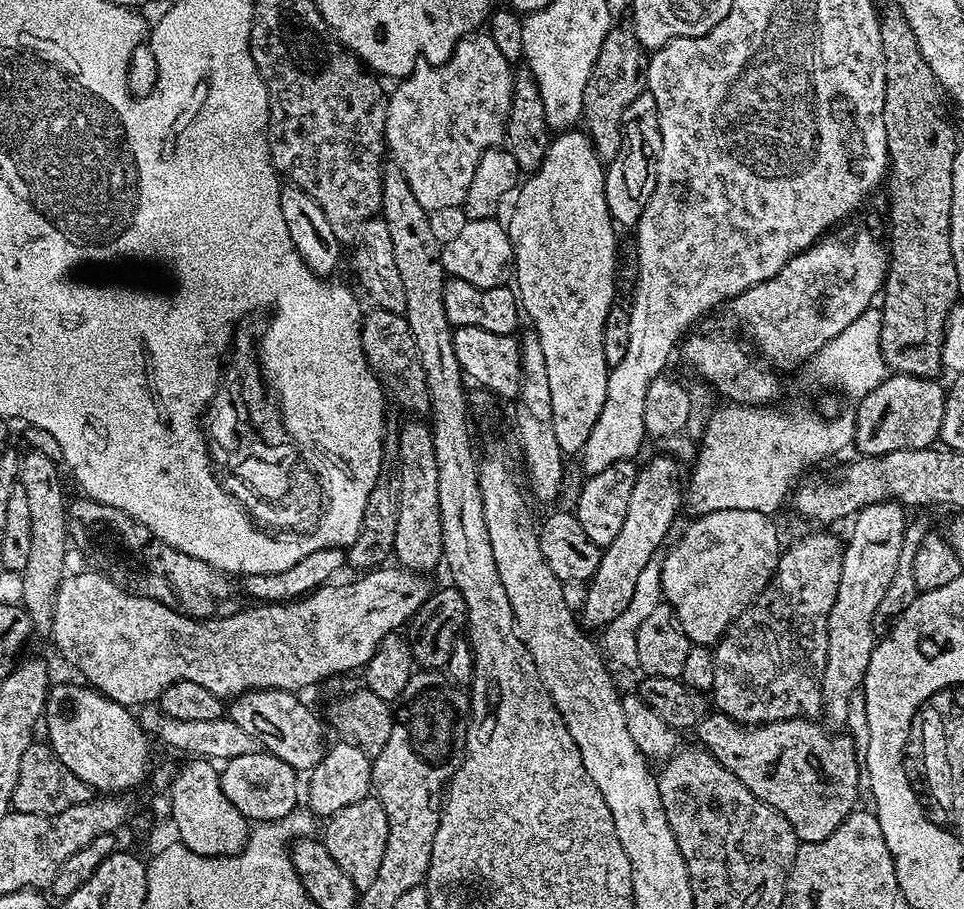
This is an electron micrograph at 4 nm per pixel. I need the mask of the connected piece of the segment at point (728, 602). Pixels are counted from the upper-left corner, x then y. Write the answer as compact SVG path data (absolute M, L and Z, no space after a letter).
M718 510L714 514L697 516L689 521L684 533L677 538L676 545L663 553L660 591L663 599L674 610L680 629L688 635L693 645L712 646L764 593L764 587L772 581L772 575L776 573L782 543L780 544L780 536L776 533L777 521L766 514L758 514L758 510Z

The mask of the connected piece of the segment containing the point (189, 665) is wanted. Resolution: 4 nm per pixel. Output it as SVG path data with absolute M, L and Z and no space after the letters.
M381 566L357 575L360 577L349 584L329 582L291 602L261 603L245 607L233 616L191 620L162 606L162 602L122 590L100 572L83 571L77 576L65 575L61 580L56 603L52 606L50 635L56 639L61 654L88 679L85 681L91 687L125 706L159 701L166 686L179 680L198 682L198 686L206 686L210 694L221 698L235 698L257 688L301 690L327 676L363 669L370 662L378 642L391 632L403 629L434 591L433 585L428 585L427 575L401 566Z

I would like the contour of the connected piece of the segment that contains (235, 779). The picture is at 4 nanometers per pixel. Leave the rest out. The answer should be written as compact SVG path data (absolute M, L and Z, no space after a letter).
M257 750L250 754L238 754L238 758L227 761L220 775L220 786L226 798L237 807L249 822L271 822L281 820L297 811L296 799L301 799L302 784L296 781L298 772L274 754Z

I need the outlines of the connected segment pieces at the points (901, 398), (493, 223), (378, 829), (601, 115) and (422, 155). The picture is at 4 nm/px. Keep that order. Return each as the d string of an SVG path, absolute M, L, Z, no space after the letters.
M888 374L882 383L874 388L866 398L856 405L856 425L850 428L850 436L861 457L885 456L894 450L922 450L931 448L940 439L942 430L942 414L944 413L945 385L939 384L939 379L920 376L901 376Z
M499 219L463 221L464 225L449 240L443 241L440 253L445 273L453 280L465 280L479 288L503 288L513 279L512 243L507 227Z
M369 798L362 802L354 802L354 806L342 806L338 814L327 817L322 833L326 850L330 850L330 858L338 862L338 867L354 882L357 890L363 890L374 882L378 874L378 866L382 866L382 854L386 854L386 834L388 819L386 810L382 810L379 800Z
M622 26L609 27L606 38L602 38L602 50L598 50L584 95L582 128L592 140L601 162L610 162L620 153L620 147L624 145L626 106L630 106L646 88L646 49L638 42L631 26L618 27Z
M473 34L464 36L458 42L458 46L452 52L452 57L444 64L429 64L421 62L411 74L403 77L396 89L391 89L388 97L388 113L386 114L386 130L384 131L384 142L391 159L406 174L406 182L410 182L410 190L414 190L414 198L418 198L418 206L425 208L430 214L444 212L447 208L459 209L463 205L466 194L470 190L470 182L474 182L474 170L478 170L478 162L482 154L486 154L492 148L503 145L506 122L510 114L510 102L512 101L512 78L514 75L513 65L502 58L498 46L494 46L494 38L487 34Z

